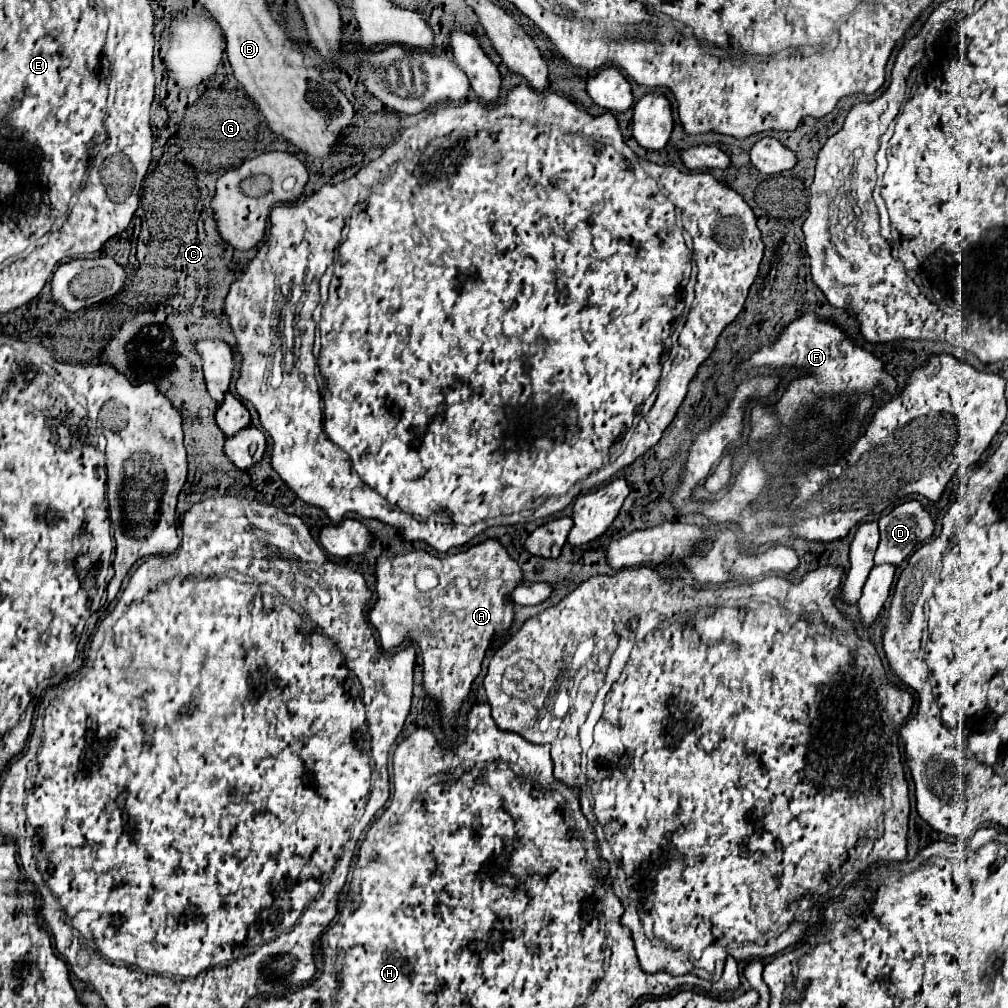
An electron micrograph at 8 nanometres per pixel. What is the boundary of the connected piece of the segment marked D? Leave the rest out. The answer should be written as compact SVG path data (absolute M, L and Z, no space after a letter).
M918 500L896 506L888 516L882 516L878 524L880 546L874 558L876 564L900 566L916 548L930 540L934 532L934 518Z

